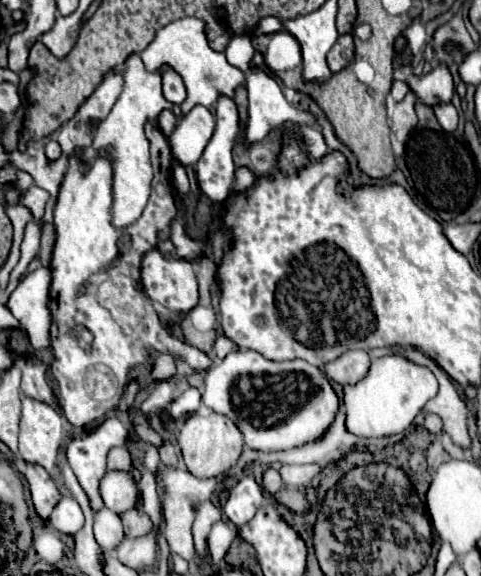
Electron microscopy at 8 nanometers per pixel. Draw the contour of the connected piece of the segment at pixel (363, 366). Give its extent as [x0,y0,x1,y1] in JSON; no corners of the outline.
[325,350,371,386]

